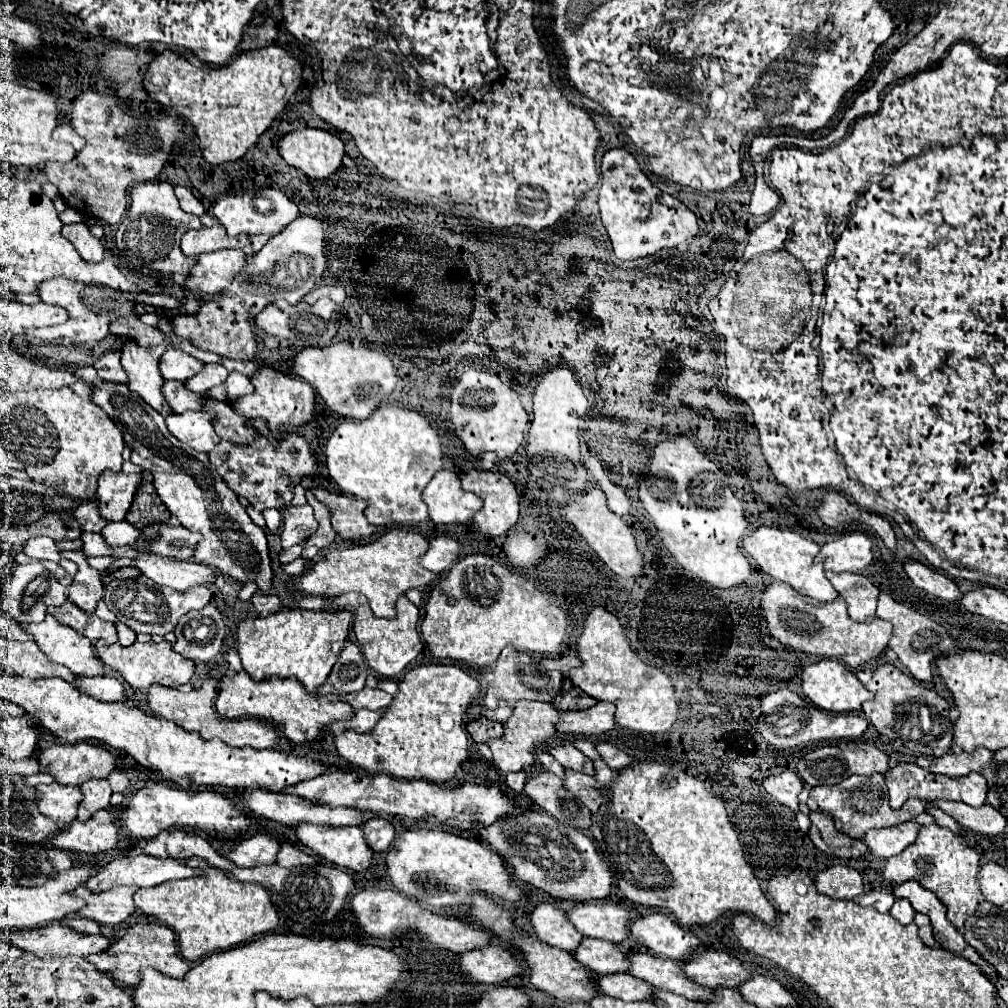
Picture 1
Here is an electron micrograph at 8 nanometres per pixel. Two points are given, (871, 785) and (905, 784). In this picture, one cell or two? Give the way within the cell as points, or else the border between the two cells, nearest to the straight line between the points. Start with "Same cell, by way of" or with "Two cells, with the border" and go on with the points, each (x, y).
Two cells, with the border (884, 775), (885, 784), (888, 788), (888, 801), (894, 809), (901, 808), (912, 797), (920, 798), (926, 801), (928, 805)

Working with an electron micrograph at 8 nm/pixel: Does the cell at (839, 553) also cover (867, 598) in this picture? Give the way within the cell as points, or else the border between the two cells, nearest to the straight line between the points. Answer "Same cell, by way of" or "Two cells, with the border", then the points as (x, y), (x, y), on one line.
Two cells, with the border (826, 571), (833, 571), (838, 573), (863, 573)

